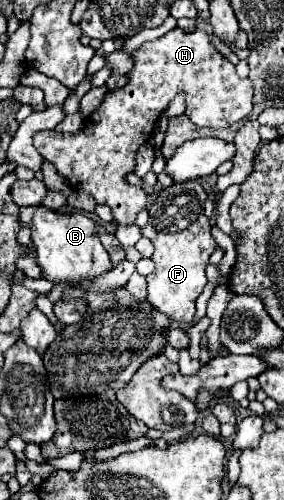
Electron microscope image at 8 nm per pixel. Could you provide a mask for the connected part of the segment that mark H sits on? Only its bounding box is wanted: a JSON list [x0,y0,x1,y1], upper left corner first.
[33,28,253,224]

